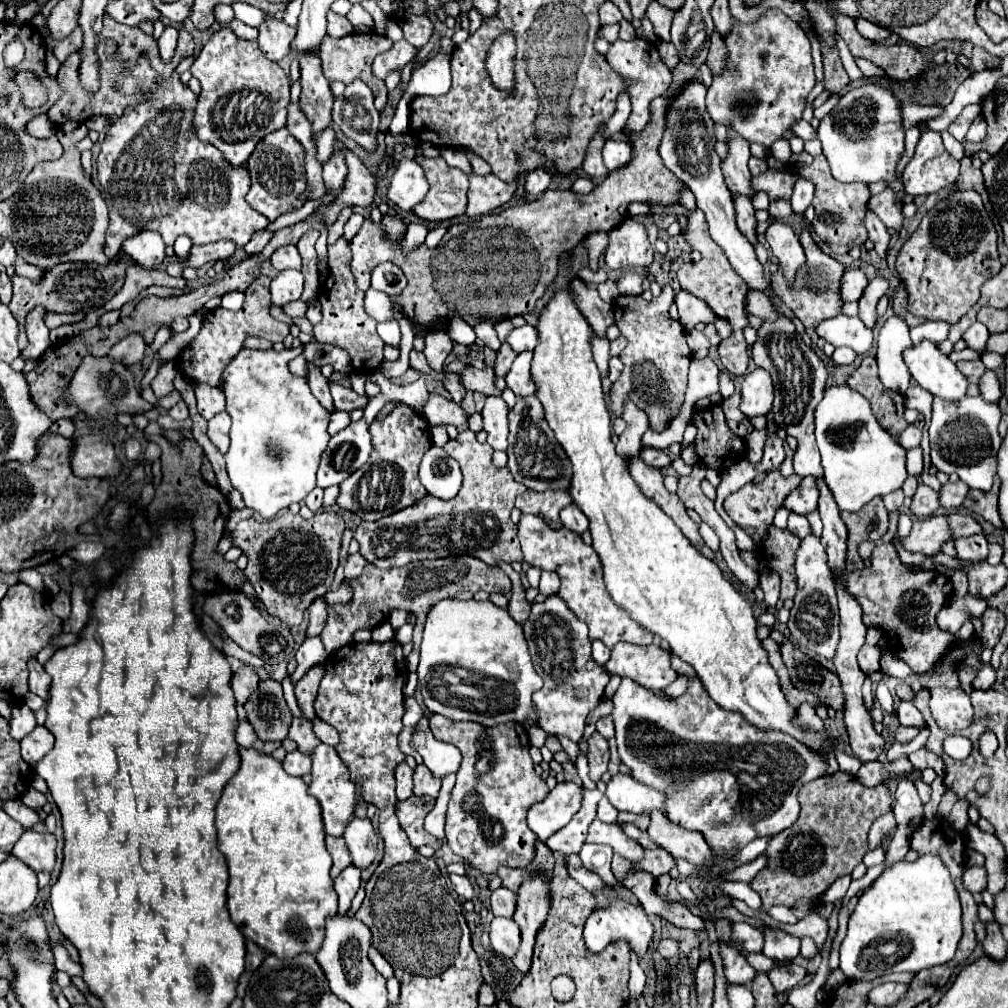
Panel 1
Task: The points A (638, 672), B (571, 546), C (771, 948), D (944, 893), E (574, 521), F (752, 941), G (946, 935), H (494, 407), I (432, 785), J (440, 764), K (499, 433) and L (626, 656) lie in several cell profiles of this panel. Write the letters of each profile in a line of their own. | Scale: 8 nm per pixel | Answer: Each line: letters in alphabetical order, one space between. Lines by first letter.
A L
B
C
D G
E
F
H K
I
J

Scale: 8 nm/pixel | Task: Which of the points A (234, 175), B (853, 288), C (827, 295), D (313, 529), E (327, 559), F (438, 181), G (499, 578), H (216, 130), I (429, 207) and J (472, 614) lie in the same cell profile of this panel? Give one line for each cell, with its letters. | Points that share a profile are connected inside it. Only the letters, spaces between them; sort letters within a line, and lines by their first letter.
A
B
C
D E
F I
G
H
J

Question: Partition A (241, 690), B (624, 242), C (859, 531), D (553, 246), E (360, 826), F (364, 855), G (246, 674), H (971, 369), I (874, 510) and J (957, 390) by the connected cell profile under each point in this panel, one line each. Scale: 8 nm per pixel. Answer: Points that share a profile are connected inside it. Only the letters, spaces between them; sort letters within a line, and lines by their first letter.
A G
B
C I
D
E F
H
J

